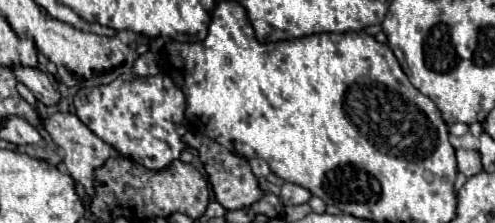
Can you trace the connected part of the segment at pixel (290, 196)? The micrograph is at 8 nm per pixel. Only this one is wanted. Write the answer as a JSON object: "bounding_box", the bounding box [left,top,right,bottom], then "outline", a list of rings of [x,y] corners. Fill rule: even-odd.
{"bounding_box":[279,183,311,205],"outline":[[[283,183],[279,197],[281,197],[283,205],[301,205],[301,203],[309,201],[311,193],[307,189],[295,185],[295,183]]]}

